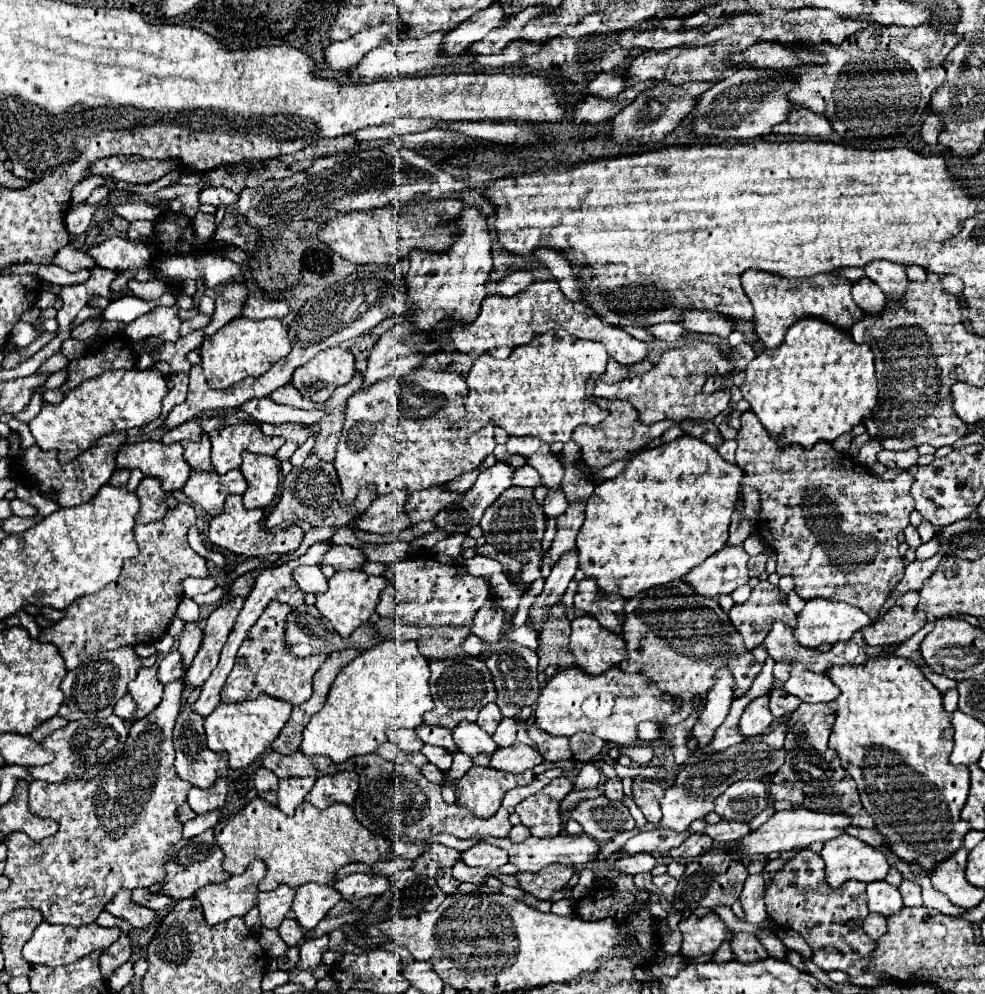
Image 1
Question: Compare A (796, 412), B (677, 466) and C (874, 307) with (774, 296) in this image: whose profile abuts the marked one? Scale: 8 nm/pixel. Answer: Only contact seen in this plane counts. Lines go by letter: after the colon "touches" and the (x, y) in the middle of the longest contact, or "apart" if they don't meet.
A: touches (811, 317)
B: apart
C: touches (854, 300)

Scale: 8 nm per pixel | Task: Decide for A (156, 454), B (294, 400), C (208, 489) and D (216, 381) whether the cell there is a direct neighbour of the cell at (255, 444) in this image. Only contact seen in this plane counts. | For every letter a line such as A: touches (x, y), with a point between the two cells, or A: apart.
A: apart
B: apart
C: touches (226, 472)
D: apart

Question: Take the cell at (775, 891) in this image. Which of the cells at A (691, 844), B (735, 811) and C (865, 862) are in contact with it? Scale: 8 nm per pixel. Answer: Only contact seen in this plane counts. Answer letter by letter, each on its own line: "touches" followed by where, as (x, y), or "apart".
A: apart
B: apart
C: touches (825, 874)

